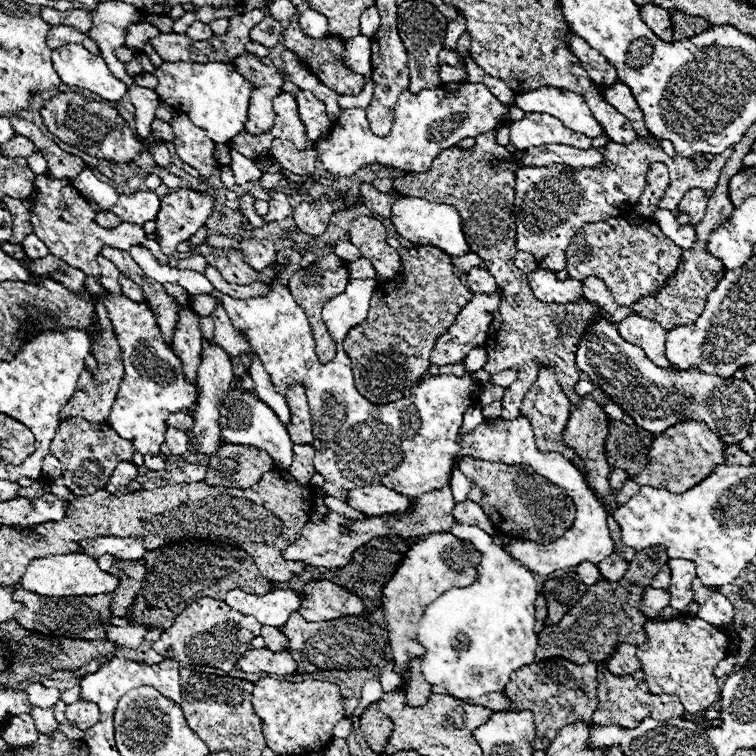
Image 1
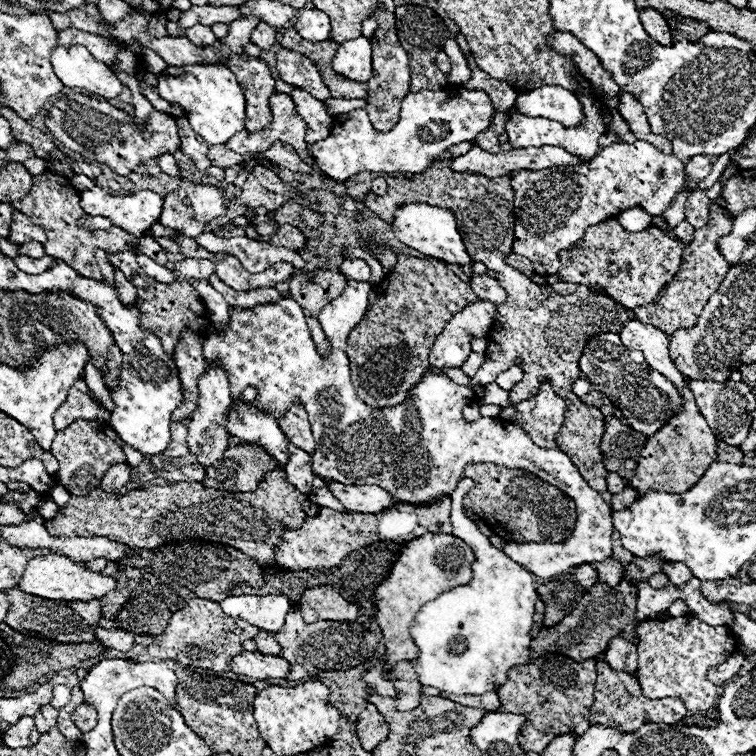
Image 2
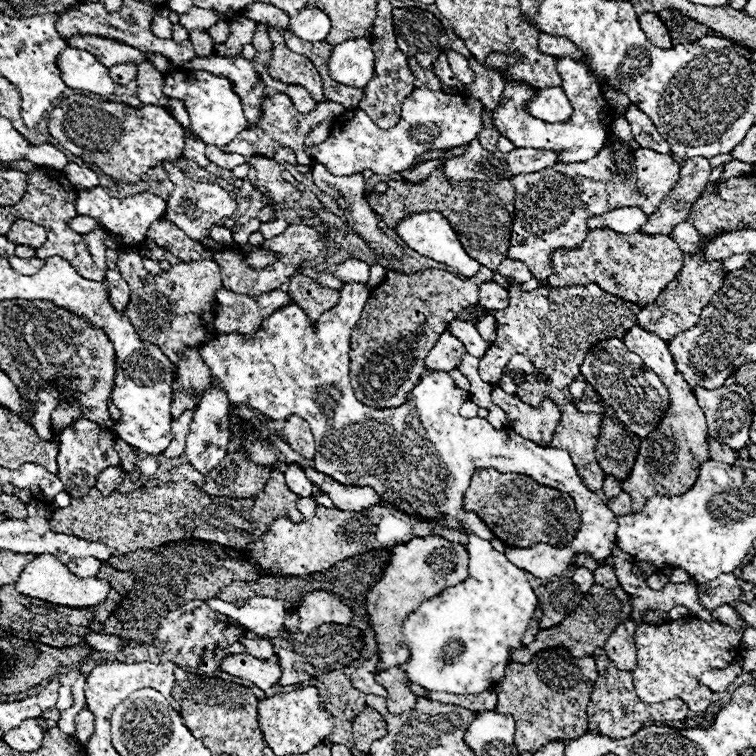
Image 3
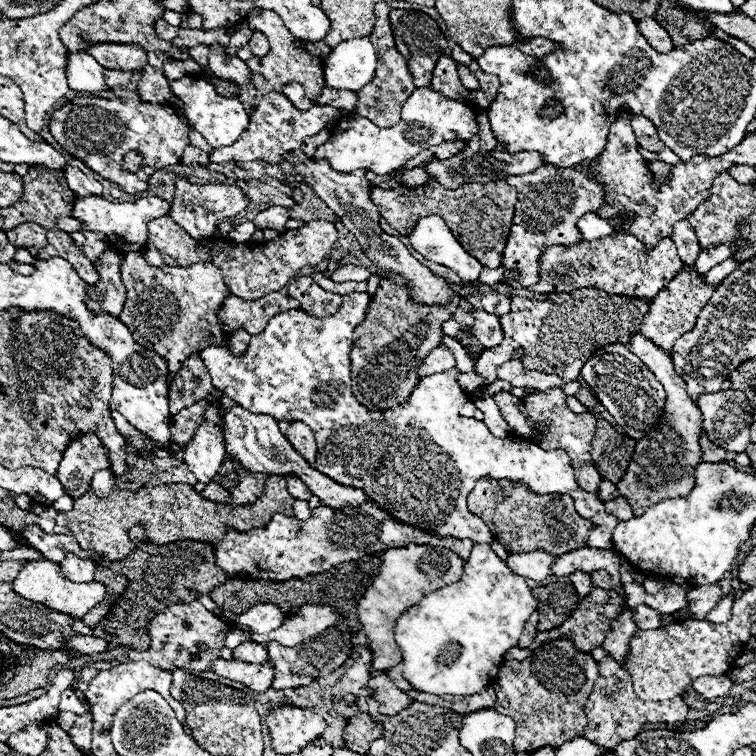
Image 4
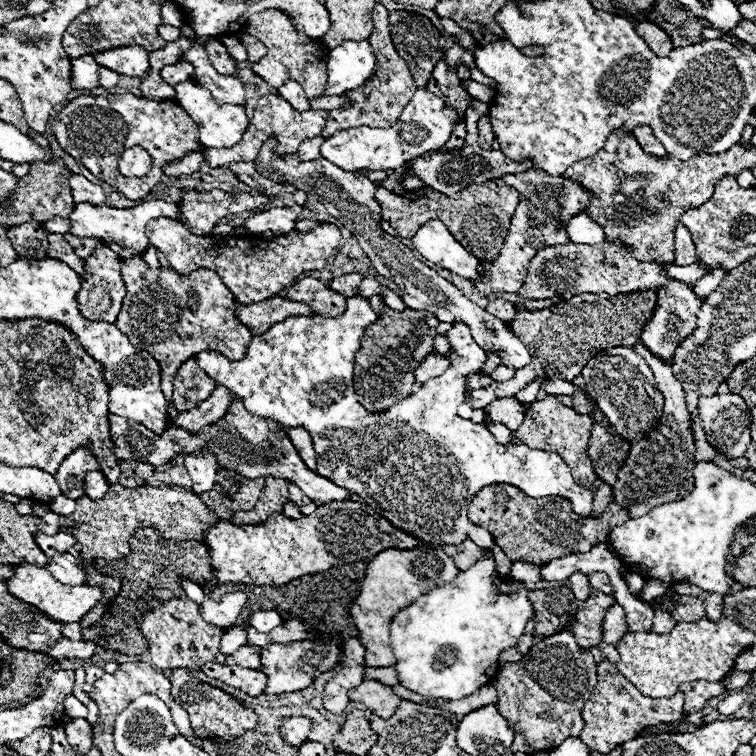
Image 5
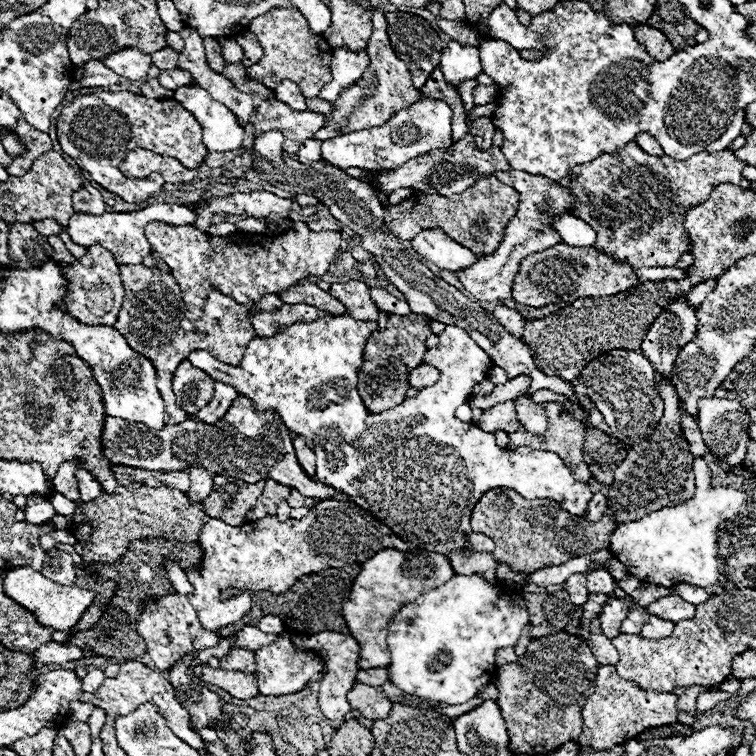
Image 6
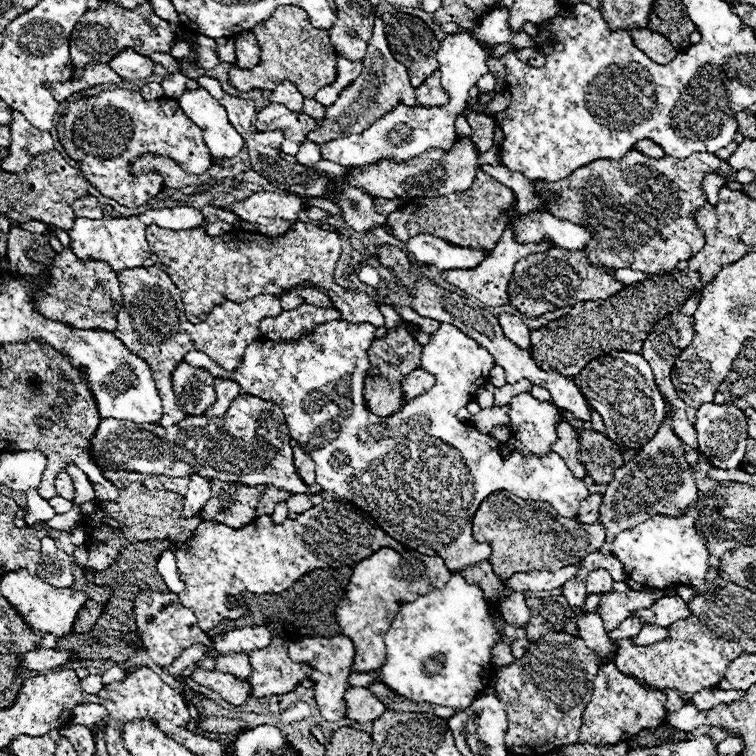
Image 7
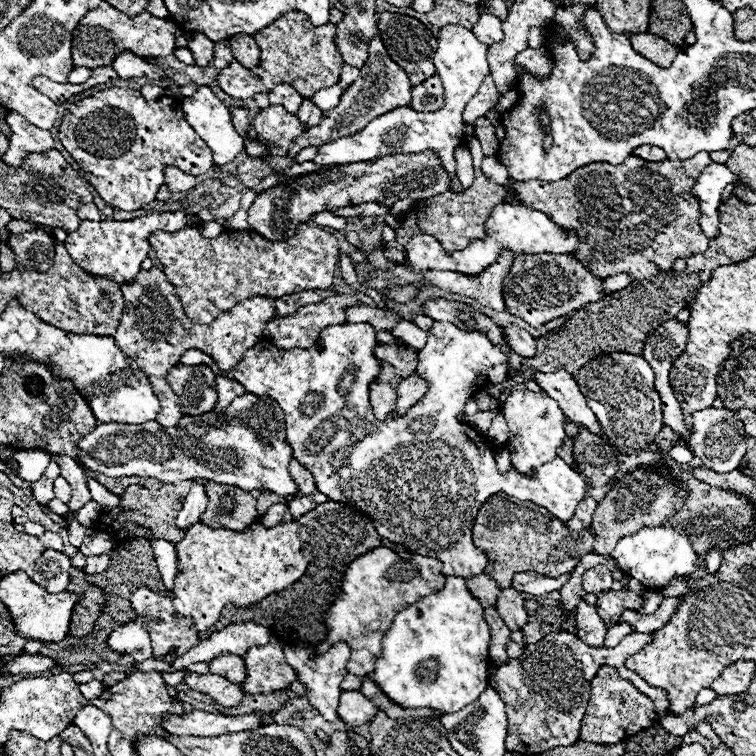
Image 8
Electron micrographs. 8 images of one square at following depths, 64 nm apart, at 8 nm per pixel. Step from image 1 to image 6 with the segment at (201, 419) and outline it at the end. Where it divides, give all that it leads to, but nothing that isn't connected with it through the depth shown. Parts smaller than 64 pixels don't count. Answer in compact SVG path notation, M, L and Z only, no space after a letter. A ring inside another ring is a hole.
M190 468L188 476L190 476L190 490L186 494L188 494L190 504L204 502L204 498L208 498L212 492L212 478L214 476L210 472L206 472L204 468Z

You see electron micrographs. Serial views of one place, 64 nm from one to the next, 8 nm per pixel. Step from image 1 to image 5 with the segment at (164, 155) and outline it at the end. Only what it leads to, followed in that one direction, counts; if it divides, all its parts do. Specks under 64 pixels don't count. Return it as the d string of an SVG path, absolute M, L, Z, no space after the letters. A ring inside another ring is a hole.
M186 190L180 202L180 210L182 210L180 222L192 228L194 234L208 236L212 234L212 228L220 218L240 214L240 212L250 212L250 210L260 212L266 202L270 202L268 194L252 196L240 190L234 192Z

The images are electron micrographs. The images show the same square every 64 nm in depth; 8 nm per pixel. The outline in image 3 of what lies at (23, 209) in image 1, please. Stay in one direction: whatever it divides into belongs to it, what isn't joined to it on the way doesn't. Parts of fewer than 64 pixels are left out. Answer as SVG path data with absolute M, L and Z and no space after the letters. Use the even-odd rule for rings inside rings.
M16 220L16 224L6 234L6 238L16 246L22 244L22 246L30 246L30 248L40 248L46 240L46 230L34 222Z

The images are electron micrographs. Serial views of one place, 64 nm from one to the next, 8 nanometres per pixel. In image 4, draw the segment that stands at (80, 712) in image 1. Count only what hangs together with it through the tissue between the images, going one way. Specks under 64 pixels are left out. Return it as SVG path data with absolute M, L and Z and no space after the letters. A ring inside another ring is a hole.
M92 714L76 716L74 726L68 730L68 736L82 754L88 754L90 752L90 740L92 740Z

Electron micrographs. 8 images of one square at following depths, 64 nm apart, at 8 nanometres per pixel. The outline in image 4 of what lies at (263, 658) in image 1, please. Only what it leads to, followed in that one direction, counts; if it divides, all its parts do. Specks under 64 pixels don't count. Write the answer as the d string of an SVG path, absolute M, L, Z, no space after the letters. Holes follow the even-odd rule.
M214 660L208 670L216 672L224 678L230 678L234 682L240 682L256 694L266 692L274 680L274 670L270 664L254 666L254 664L246 664L246 662L234 662L234 660Z

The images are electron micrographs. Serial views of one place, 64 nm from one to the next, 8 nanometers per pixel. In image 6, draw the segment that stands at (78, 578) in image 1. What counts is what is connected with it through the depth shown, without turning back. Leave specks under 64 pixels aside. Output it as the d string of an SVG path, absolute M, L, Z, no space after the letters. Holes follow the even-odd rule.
M28 566L8 570L4 576L2 588L8 598L12 598L14 602L18 602L26 610L30 610L42 626L54 628L54 630L72 628L80 620L80 616L86 612L88 604L92 604L92 600L94 600L94 592L88 592L88 590L82 590L76 586L60 586Z

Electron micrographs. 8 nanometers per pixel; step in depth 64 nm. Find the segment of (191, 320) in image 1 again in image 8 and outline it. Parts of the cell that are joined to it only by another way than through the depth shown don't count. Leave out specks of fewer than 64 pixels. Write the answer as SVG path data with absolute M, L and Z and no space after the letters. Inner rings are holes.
M178 364L170 370L166 382L172 386L182 414L200 416L212 412L218 404L216 374L208 366Z

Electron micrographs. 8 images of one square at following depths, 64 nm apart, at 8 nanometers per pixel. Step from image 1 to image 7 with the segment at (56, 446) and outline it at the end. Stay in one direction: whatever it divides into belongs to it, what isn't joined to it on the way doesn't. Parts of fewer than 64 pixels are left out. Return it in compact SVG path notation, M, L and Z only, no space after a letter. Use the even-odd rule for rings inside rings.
M60 472L60 474L56 476L56 492L58 492L58 496L62 496L64 500L72 500L72 496L74 496L74 486L72 486L72 482L70 482L70 478L68 478L66 472Z

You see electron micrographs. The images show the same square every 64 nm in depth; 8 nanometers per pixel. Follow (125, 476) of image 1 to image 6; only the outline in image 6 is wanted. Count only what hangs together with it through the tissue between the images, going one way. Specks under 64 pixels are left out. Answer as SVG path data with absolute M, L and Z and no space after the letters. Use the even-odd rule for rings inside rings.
M78 468L76 470L76 480L78 480L78 490L80 490L80 502L88 502L94 500L96 496L100 496L100 484L96 482L96 478L88 472Z

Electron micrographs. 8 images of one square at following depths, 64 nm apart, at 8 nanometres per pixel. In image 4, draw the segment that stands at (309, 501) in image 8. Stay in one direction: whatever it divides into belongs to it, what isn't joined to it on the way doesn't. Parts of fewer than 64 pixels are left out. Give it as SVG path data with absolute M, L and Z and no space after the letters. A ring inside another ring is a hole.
M288 476L286 482L288 482L288 492L290 492L290 496L294 500L306 500L308 502L312 498L312 494L308 492L308 488L296 476Z

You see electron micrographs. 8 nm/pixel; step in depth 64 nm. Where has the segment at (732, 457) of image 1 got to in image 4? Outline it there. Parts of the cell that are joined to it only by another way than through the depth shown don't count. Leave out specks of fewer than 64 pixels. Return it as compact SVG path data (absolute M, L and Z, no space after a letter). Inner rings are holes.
M704 432L700 434L700 450L702 450L702 462L722 462L726 456L726 450L714 446Z

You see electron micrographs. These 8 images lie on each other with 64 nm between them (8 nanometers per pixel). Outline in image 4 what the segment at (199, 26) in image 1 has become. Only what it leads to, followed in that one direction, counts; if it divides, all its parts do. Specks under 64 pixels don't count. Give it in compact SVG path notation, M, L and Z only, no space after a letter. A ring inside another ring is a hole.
M198 44L198 46L190 48L188 52L190 52L190 58L200 64L200 68L208 66L208 46L206 44Z

